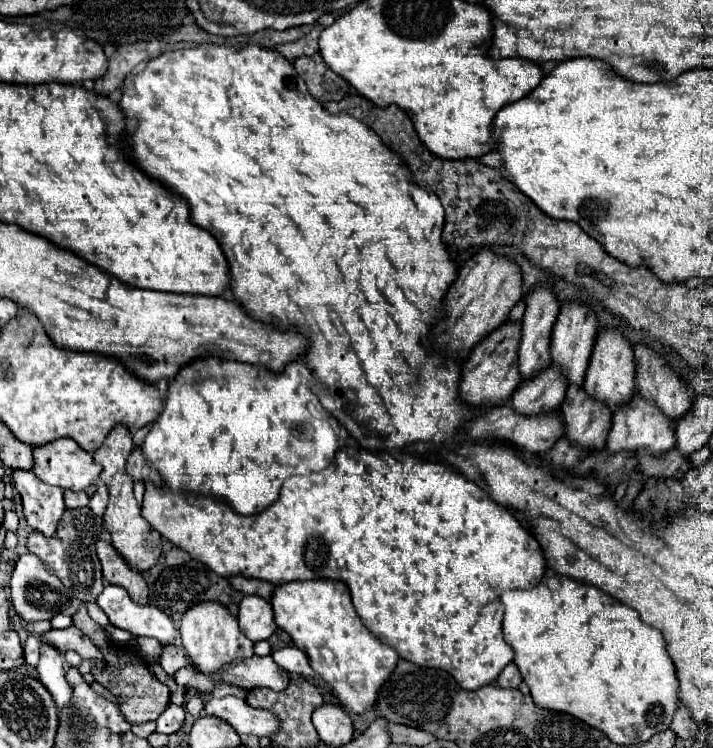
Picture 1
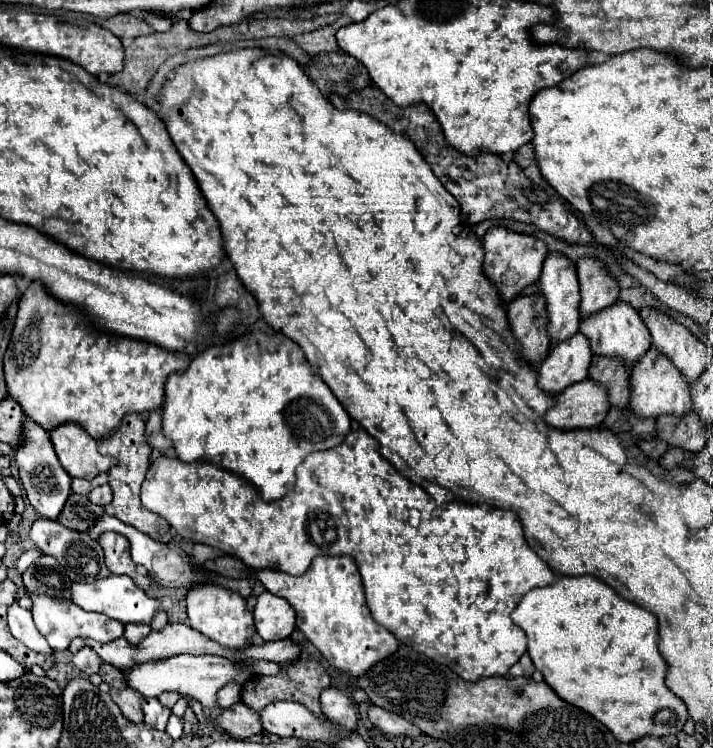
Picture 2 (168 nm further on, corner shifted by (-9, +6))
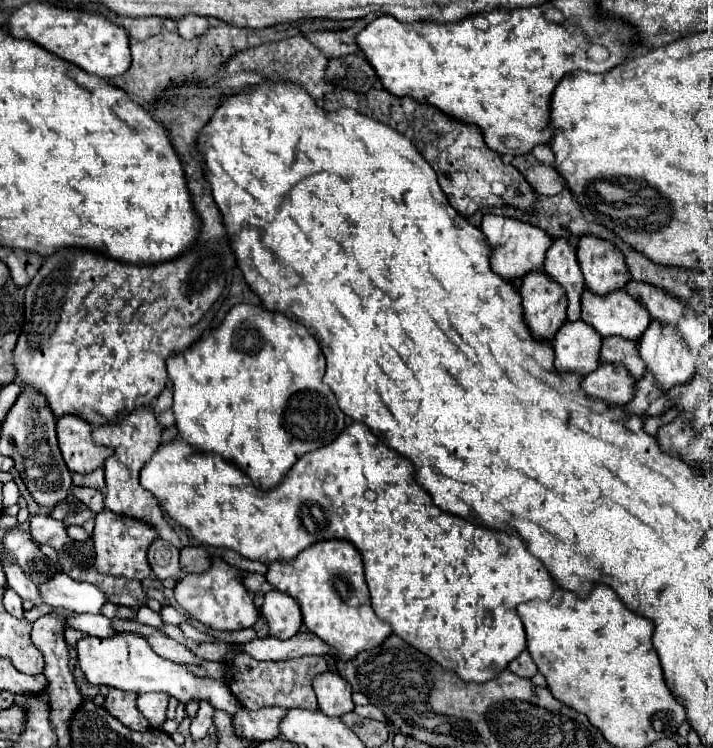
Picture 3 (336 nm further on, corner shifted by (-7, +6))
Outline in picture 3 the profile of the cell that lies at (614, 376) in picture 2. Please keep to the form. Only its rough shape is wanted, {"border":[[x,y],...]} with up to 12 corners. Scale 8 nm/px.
{"border":[[603,338],[601,362],[623,364],[637,380],[647,370],[639,342]]}

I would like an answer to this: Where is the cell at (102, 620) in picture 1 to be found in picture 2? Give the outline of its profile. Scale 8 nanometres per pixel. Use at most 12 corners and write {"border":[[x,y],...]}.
{"border":[[51,556],[23,572],[31,594],[71,602],[71,578]]}

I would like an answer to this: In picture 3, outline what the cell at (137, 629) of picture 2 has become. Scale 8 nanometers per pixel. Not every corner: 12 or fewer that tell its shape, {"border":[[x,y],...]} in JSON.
{"border":[[135,632],[77,642],[95,686],[197,696],[235,714],[223,680],[193,676]]}

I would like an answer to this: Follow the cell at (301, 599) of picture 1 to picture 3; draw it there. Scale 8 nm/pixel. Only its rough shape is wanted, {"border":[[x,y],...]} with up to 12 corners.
{"border":[[315,542],[267,582],[341,660],[391,626],[371,608],[361,554]]}

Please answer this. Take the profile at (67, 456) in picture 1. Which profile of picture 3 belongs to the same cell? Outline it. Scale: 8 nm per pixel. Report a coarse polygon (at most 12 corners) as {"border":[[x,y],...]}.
{"border":[[73,414],[57,420],[71,472],[89,474],[113,454],[97,446],[91,426]]}

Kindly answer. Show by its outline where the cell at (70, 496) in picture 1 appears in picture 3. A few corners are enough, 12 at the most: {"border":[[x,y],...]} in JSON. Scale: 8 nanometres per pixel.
{"border":[[104,468],[73,474],[75,486],[104,490]]}

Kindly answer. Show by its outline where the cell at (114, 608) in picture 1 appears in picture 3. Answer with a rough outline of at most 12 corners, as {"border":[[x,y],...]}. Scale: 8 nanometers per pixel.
{"border":[[55,574],[37,588],[45,604],[99,614],[97,586]]}

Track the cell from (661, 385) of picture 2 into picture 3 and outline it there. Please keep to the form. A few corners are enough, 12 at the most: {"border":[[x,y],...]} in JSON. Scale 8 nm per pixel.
{"border":[[651,320],[639,352],[663,390],[689,382],[697,356],[671,324]]}

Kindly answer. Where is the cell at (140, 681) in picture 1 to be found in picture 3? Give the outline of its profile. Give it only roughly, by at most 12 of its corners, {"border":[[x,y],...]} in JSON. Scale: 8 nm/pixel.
{"border":[[111,688],[103,708],[131,730],[149,728],[137,694]]}

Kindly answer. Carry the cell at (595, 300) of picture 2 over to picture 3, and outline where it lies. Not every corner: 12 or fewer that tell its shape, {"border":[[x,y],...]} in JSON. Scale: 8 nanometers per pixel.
{"border":[[591,234],[577,246],[585,286],[609,294],[631,280],[621,250]]}

